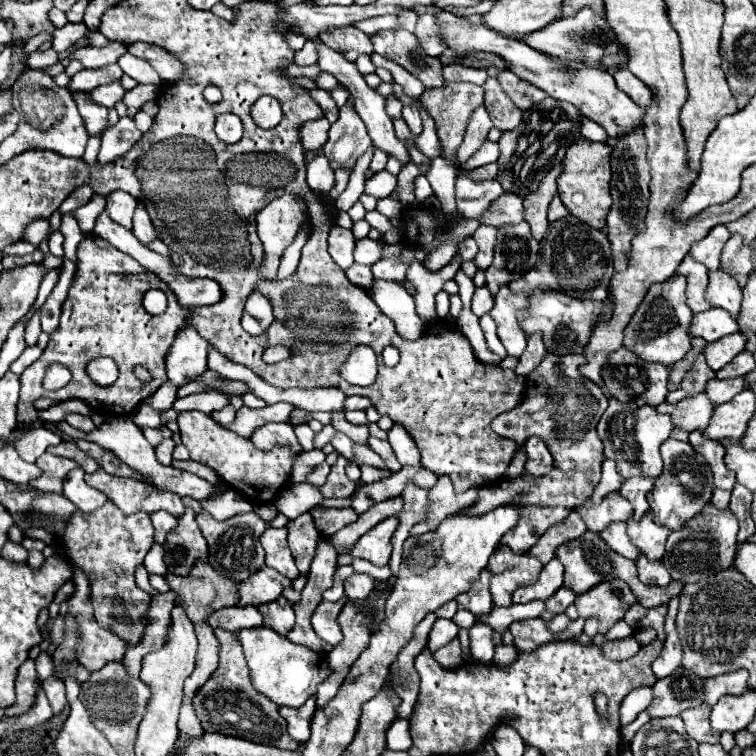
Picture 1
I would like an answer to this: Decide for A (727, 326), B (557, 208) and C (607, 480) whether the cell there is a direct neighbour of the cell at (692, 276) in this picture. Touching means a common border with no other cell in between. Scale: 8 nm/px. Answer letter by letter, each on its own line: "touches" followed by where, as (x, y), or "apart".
A: touches (702, 311)
B: apart
C: apart

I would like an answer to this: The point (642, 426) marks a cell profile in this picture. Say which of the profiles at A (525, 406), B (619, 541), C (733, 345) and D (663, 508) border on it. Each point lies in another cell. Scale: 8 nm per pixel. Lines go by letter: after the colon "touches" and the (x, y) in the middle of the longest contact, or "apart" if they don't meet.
A: touches (596, 429)
B: apart
C: apart
D: touches (661, 458)

